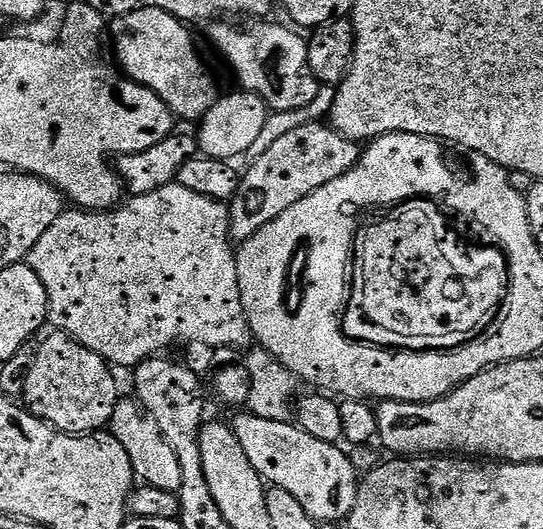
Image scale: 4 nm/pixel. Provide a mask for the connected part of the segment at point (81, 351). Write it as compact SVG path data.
M50 333L49 339L41 342L39 352L32 355L29 371L25 374L24 405L44 422L50 422L55 430L62 434L96 434L104 431L113 419L113 413L119 401L114 371L108 362L83 344L79 344L70 334Z

